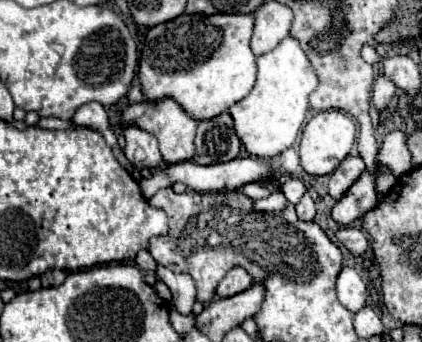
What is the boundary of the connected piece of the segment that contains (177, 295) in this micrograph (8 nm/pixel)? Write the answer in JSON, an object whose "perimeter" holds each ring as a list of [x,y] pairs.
{"perimeter":[[[158,266],[156,276],[164,280],[172,290],[172,308],[184,316],[192,314],[192,306],[196,302],[196,286],[190,274],[174,274],[172,270]]]}

